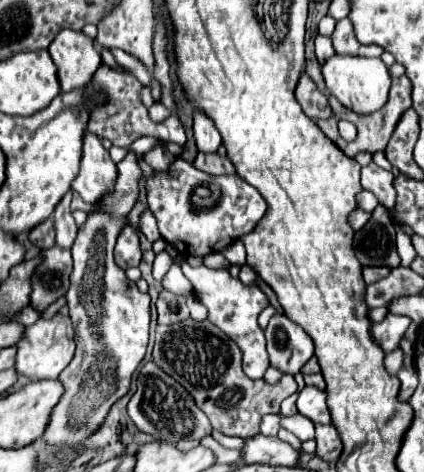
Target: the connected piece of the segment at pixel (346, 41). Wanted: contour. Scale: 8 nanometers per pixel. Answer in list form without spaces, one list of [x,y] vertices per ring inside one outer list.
[[[343,18],[337,22],[333,32],[333,48],[337,54],[351,54],[351,56],[381,56],[383,48],[377,44],[359,44],[353,32],[353,24],[349,18]]]

